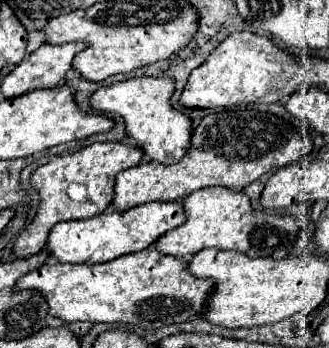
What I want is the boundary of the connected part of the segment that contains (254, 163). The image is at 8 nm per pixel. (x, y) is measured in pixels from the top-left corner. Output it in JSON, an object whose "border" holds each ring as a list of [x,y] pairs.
{"border":[[[240,107],[240,109],[226,109],[218,113],[206,115],[194,129],[192,135],[192,149],[172,165],[160,165],[156,161],[146,161],[136,167],[130,167],[126,171],[120,171],[116,175],[116,195],[114,195],[114,209],[116,211],[126,211],[130,207],[136,207],[140,203],[148,201],[182,201],[188,197],[192,191],[202,189],[202,187],[228,187],[228,189],[244,189],[252,181],[256,181],[260,175],[274,171],[276,167],[290,165],[298,159],[302,159],[310,151],[310,141],[290,123],[280,119],[278,115],[272,113],[262,113],[252,107]]]}

